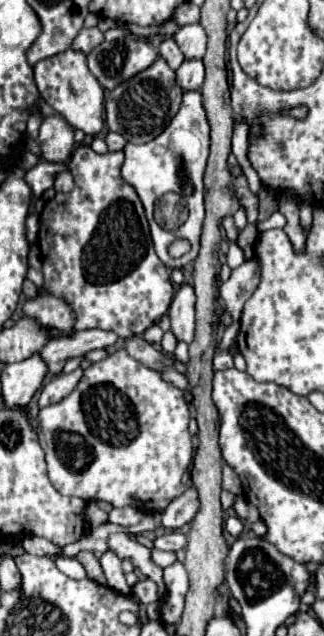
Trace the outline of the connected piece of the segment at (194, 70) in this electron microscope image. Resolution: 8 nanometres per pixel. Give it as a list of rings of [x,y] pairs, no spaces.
[[[185,60],[181,68],[177,68],[177,82],[183,90],[201,88],[203,78],[205,78],[203,60]]]

